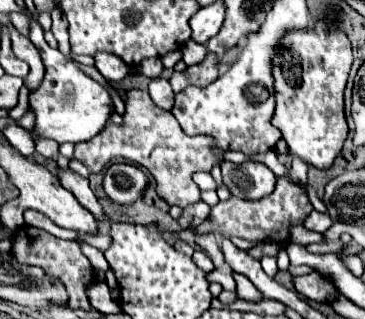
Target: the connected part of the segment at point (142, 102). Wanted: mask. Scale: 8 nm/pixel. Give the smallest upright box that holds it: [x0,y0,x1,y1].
[75,89,217,209]

